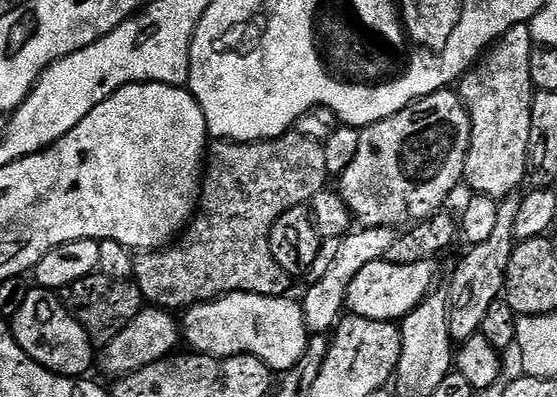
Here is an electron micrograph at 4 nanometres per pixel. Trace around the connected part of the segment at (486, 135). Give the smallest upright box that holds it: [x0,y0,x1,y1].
[460,22,536,200]

